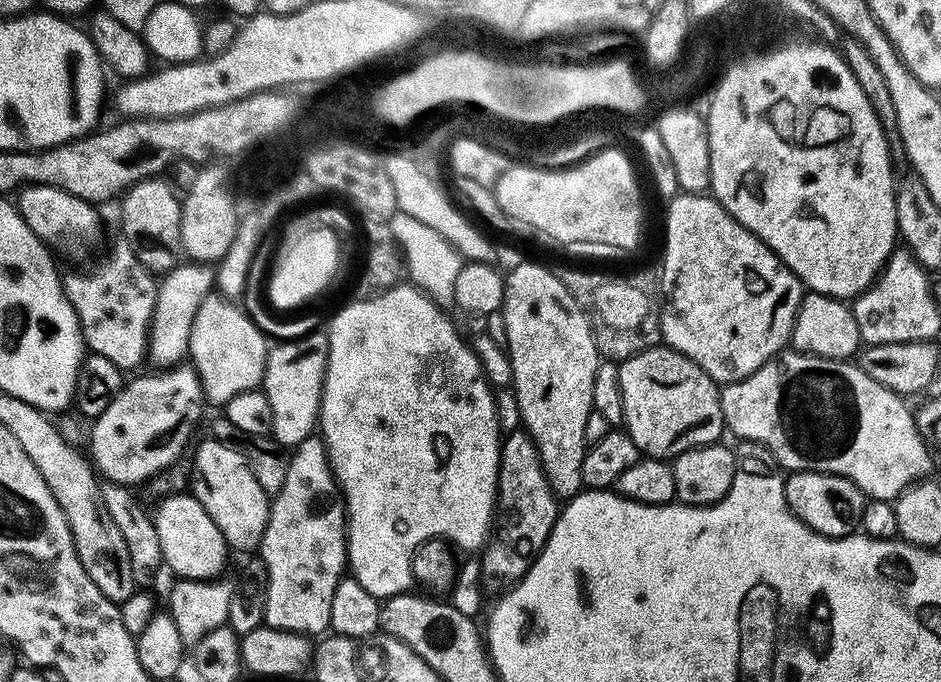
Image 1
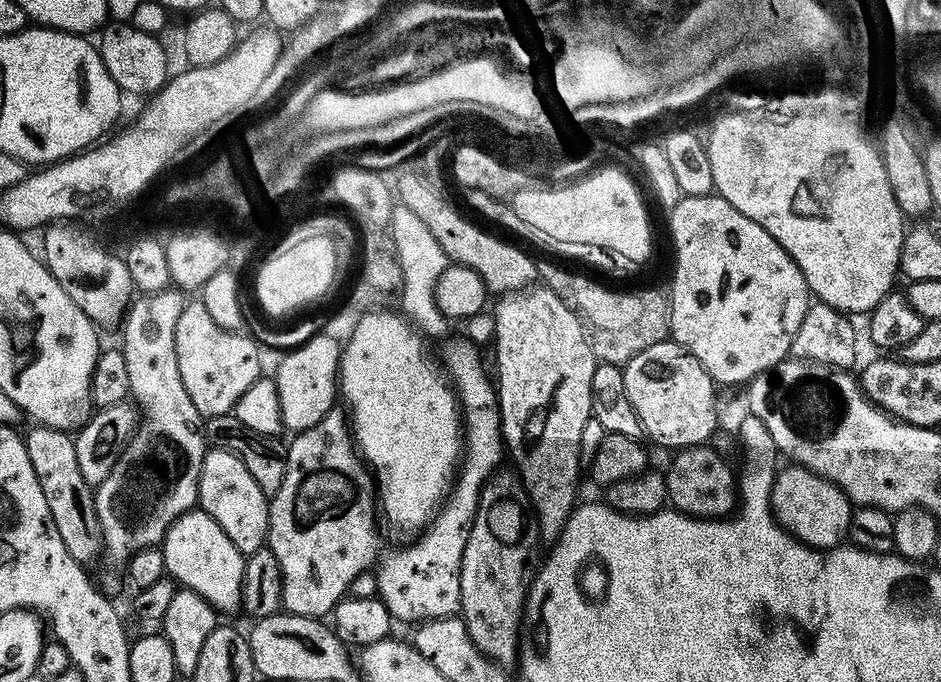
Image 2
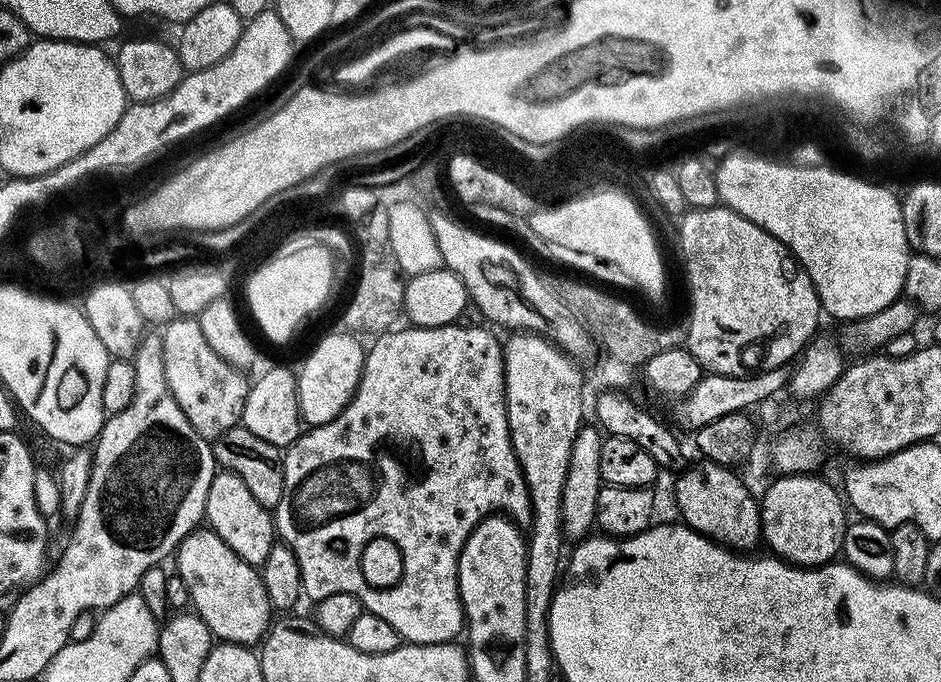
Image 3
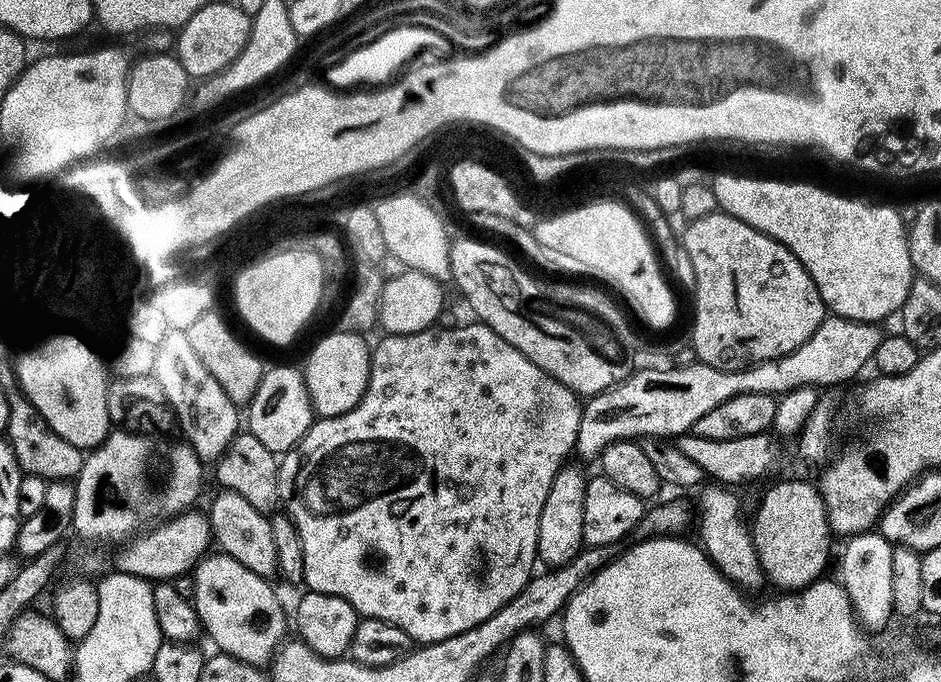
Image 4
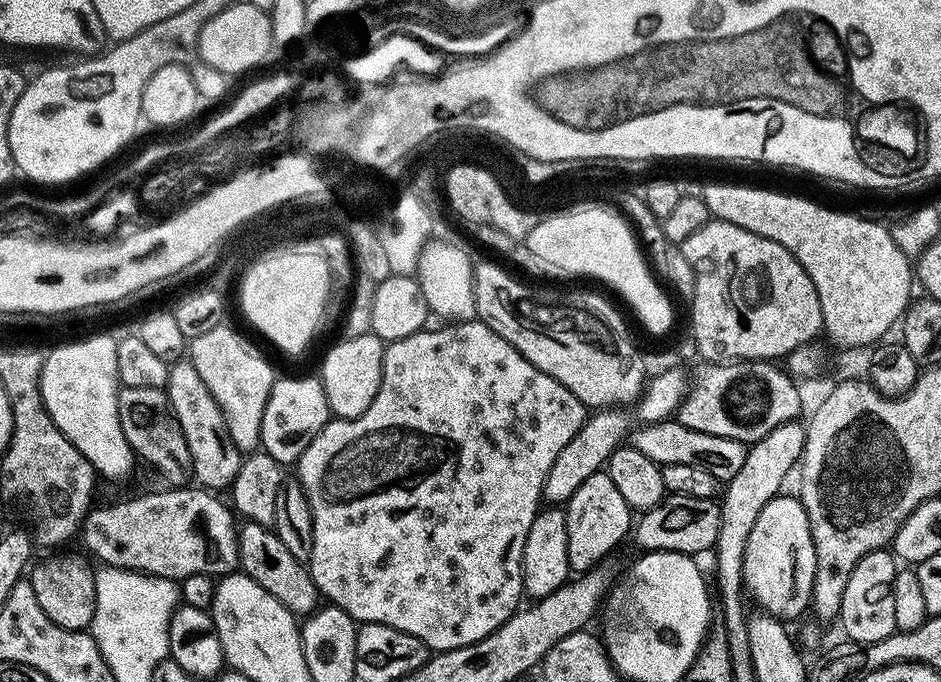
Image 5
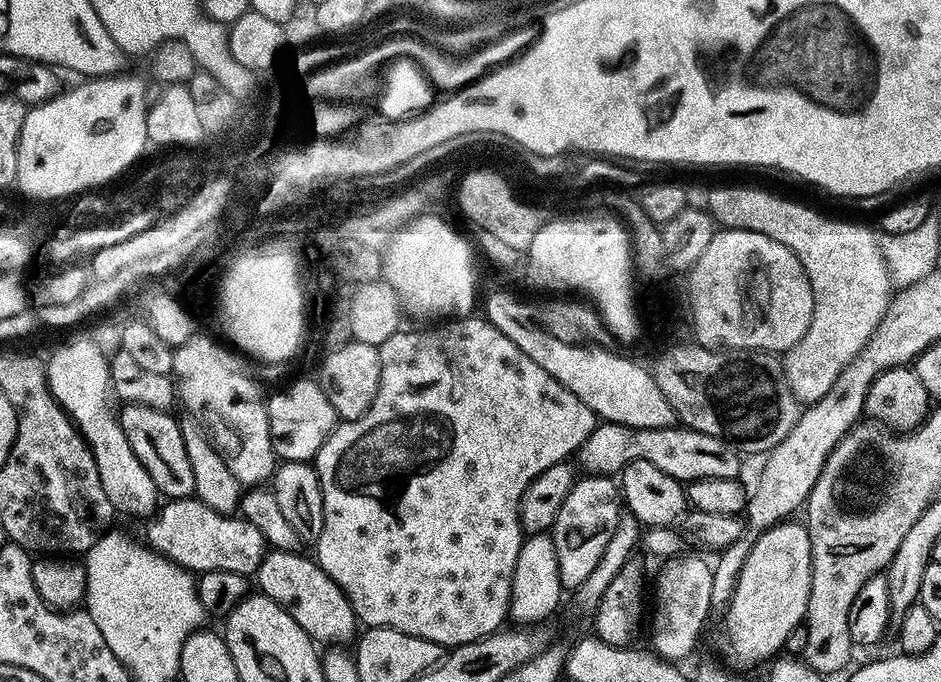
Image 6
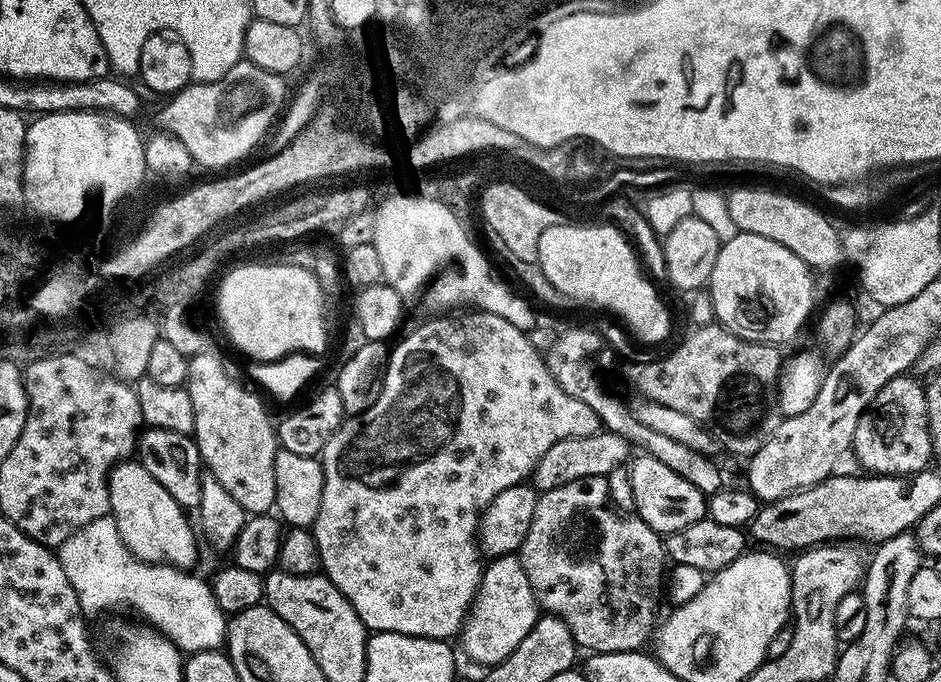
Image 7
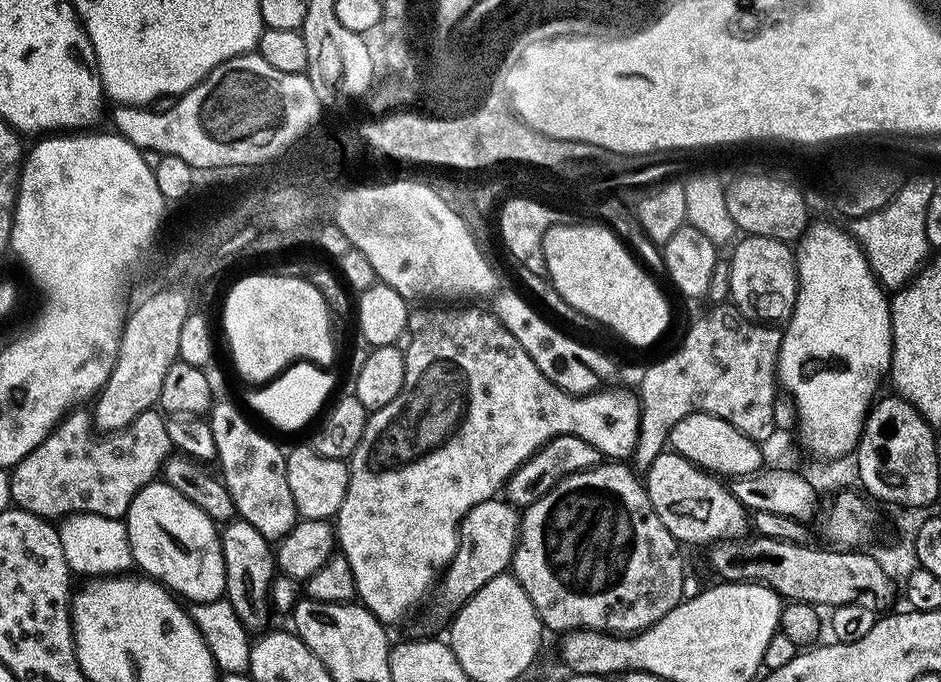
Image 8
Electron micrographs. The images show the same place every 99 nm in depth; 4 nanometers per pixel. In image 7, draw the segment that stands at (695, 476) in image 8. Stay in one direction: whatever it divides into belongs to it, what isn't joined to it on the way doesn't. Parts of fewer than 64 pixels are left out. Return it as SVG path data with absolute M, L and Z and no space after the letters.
M647 454L638 455L636 461L631 461L628 469L630 476L630 483L633 486L633 498L636 503L635 515L641 518L655 530L661 534L669 532L677 532L686 526L690 526L694 522L705 519L708 511L708 502L706 495L693 482L688 482L686 478L682 478L680 474L676 474L674 470L666 466L665 463L660 462L658 458L654 458Z

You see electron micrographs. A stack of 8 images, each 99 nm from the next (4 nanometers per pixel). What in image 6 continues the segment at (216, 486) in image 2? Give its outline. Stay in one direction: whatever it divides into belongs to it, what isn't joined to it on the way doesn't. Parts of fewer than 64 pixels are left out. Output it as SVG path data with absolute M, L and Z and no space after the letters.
M268 550L264 553L264 560L254 575L261 593L278 602L282 610L286 610L306 630L313 642L329 640L332 646L343 645L343 640L351 641L357 635L358 621L356 611L351 602L344 596L344 591L328 577L311 555L300 556L299 551L282 552Z

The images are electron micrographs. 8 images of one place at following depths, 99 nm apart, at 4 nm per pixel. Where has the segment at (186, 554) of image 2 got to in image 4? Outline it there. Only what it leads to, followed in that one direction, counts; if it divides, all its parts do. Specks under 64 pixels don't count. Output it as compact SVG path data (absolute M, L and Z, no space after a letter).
M215 555L204 556L194 569L194 603L203 631L226 655L247 664L267 665L285 639L284 608L265 577L254 574L254 570L246 570L246 566L234 558Z

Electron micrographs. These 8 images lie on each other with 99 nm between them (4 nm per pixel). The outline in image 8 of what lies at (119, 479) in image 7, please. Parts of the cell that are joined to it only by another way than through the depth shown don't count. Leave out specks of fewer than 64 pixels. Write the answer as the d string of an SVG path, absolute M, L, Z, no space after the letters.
M151 482L145 485L133 497L132 503L128 507L126 527L131 559L141 568L137 568L141 573L147 574L173 593L179 594L181 597L186 596L192 600L191 602L221 599L225 595L228 583L226 582L224 555L220 545L217 521L209 517L194 502L187 500L179 490L172 488L169 483L158 483Z

